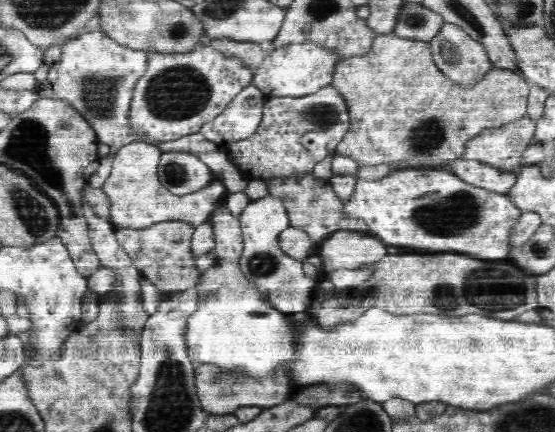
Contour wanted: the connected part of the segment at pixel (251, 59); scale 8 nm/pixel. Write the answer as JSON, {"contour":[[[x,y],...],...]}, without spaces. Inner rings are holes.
{"contour":[[[219,39],[211,40],[207,45],[223,55],[223,58],[237,60],[245,70],[251,72],[253,77],[259,74],[259,71],[263,68],[263,61],[266,59],[257,43]]]}

